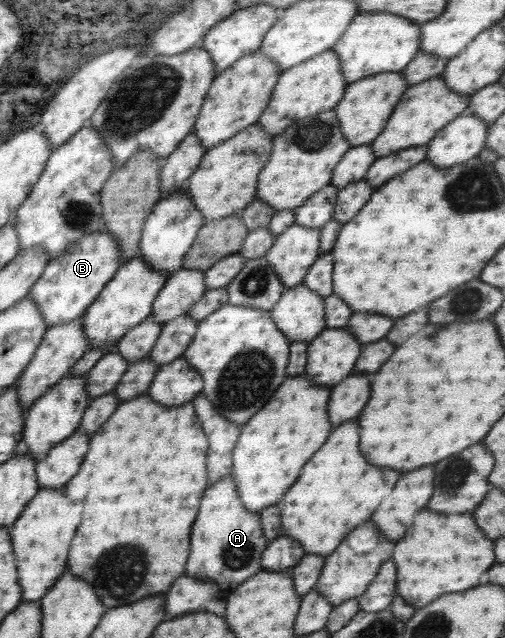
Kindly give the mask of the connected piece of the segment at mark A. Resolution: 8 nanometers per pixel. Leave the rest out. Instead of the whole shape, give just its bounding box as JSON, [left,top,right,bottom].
[187,475,268,590]

